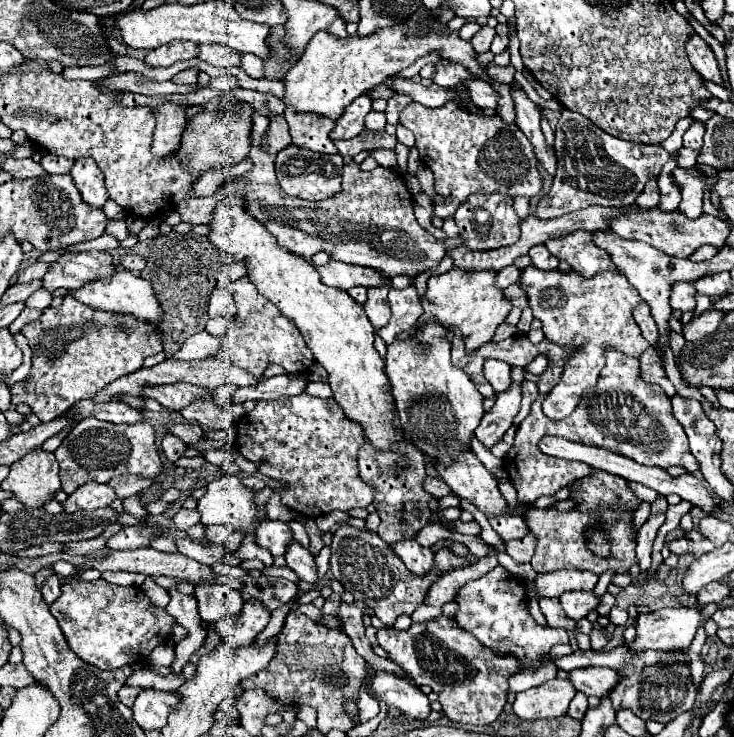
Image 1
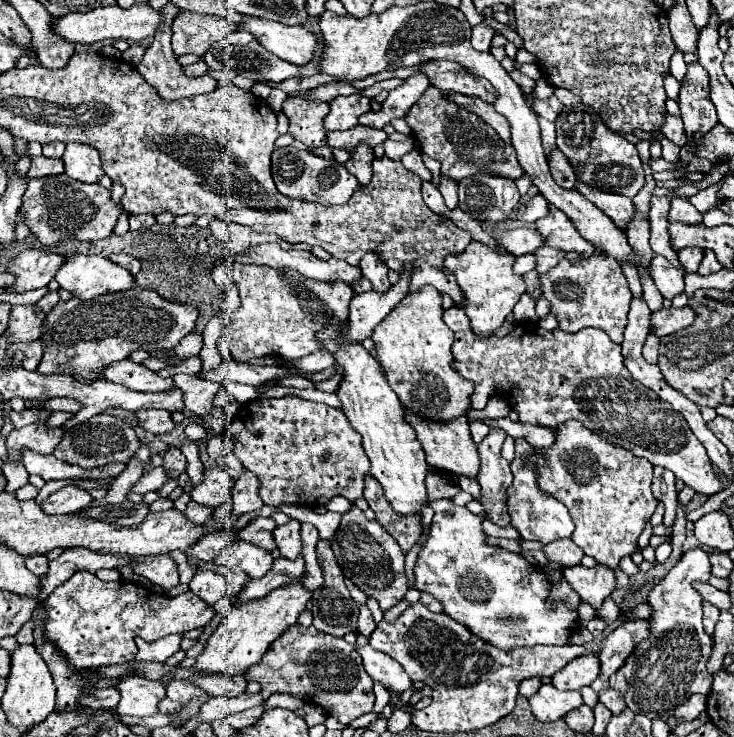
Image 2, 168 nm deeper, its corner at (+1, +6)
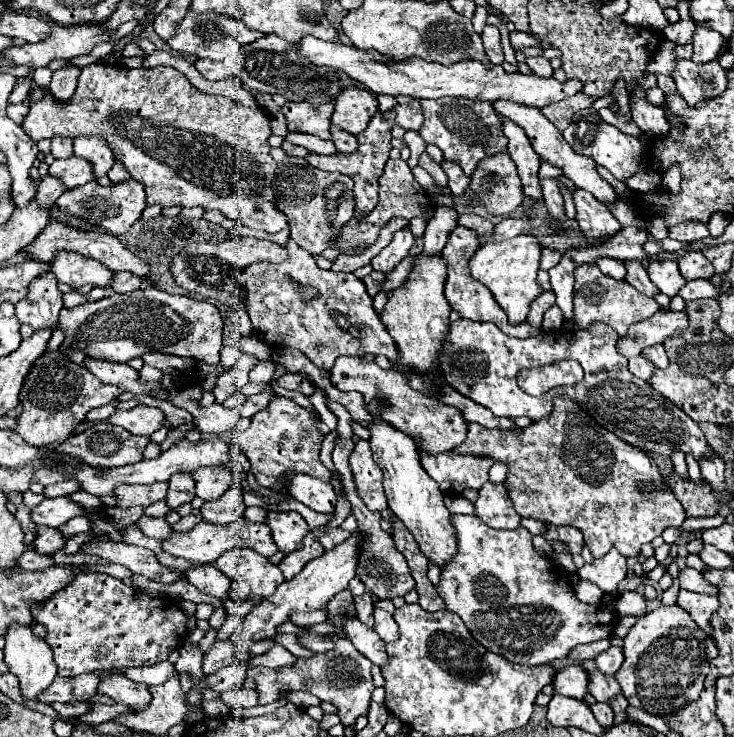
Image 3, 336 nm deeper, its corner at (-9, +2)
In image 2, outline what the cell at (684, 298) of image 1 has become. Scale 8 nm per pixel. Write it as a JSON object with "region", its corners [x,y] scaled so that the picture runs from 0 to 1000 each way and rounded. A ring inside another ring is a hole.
{"region":[[[894,346],[886,357],[886,376],[894,384],[902,403],[916,406],[932,395],[932,368],[921,365],[907,354],[907,349]]]}

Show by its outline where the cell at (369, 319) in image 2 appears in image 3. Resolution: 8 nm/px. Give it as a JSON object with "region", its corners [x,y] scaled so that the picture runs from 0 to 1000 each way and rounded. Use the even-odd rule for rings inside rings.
{"region":[[[594,281],[591,294],[583,300],[578,313],[578,338],[575,343],[594,346],[608,332],[608,316],[619,311],[619,303],[624,300],[624,289],[610,281]]]}

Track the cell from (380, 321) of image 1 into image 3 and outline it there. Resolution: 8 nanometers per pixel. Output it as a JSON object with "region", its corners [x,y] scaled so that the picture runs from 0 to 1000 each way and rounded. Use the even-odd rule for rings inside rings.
{"region":[[[556,311],[540,313],[537,324],[507,351],[510,368],[518,368],[518,370],[529,373],[556,346],[561,332],[564,332],[564,322]]]}

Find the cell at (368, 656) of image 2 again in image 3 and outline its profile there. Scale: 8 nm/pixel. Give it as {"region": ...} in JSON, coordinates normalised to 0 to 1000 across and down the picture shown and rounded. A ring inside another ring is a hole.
{"region":[[[471,834],[471,848],[469,856],[474,862],[474,867],[480,870],[480,875],[499,891],[504,894],[510,902],[520,905],[529,900],[529,889],[526,889],[526,875],[523,870],[510,859],[510,853],[493,848],[488,840],[482,840],[480,834]]]}

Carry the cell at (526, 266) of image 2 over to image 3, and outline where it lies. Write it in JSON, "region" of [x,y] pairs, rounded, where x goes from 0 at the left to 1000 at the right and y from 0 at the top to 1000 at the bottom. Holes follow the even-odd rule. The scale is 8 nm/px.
{"region":[[[738,338],[738,349],[736,349],[736,365],[747,368],[749,362],[755,362],[760,357],[760,349],[766,349],[766,343],[760,341],[749,341],[749,338]]]}

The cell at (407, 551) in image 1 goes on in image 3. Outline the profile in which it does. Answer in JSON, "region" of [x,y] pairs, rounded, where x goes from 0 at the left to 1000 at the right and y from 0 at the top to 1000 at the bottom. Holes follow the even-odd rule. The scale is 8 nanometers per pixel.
{"region":[[[616,699],[613,707],[621,718],[624,750],[608,767],[602,767],[602,780],[594,802],[605,813],[608,826],[621,832],[632,843],[632,848],[654,870],[654,875],[689,891],[692,897],[708,902],[752,900],[757,894],[768,894],[774,883],[790,872],[828,867],[837,845],[845,837],[880,834],[880,813],[866,802],[845,805],[839,810],[839,824],[834,826],[826,824],[823,818],[815,818],[815,824],[793,818],[785,810],[768,772],[760,767],[755,769],[749,758],[728,748],[725,723],[719,723],[714,715],[706,715],[700,720],[668,718],[649,699]]]}

